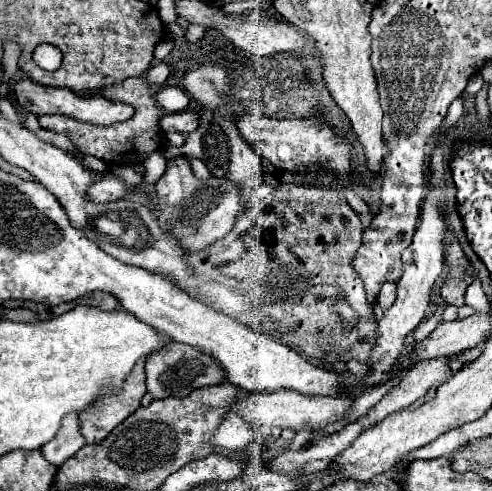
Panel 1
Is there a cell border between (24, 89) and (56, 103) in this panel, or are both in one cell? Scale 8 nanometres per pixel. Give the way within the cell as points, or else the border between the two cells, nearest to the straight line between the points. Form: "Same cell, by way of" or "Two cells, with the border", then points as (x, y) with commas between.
Same cell, by way of (41, 97)

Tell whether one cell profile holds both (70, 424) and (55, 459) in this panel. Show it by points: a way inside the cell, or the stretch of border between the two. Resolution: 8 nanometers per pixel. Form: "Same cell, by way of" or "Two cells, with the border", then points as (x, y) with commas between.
Same cell, by way of (60, 454)

